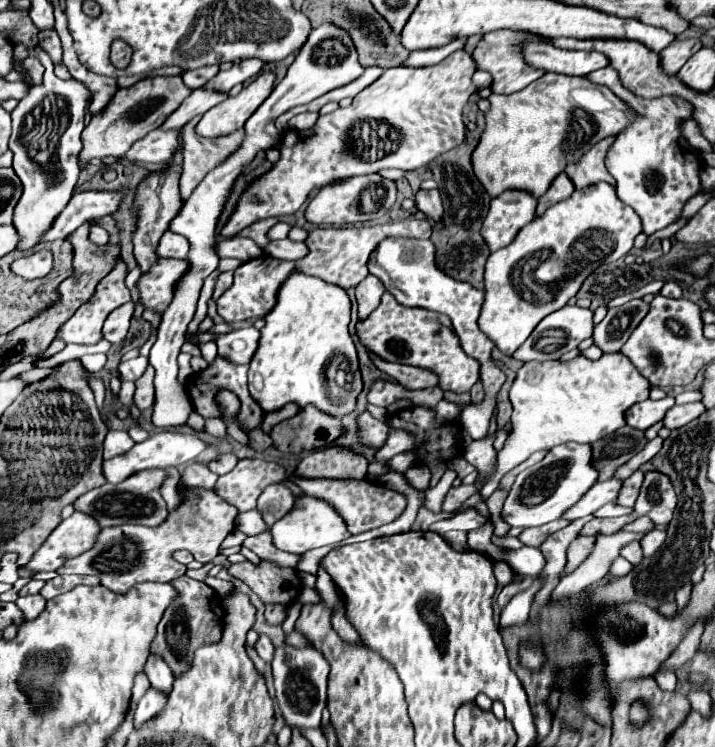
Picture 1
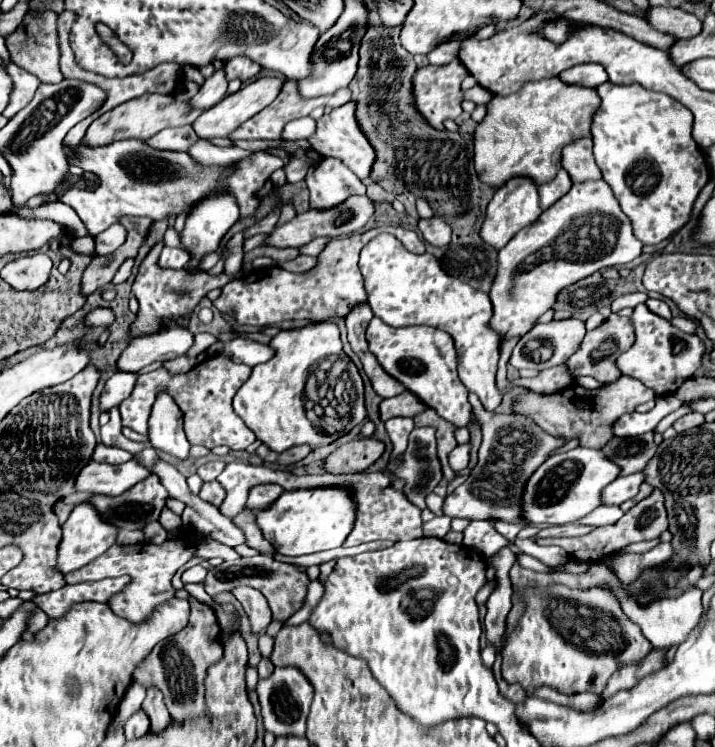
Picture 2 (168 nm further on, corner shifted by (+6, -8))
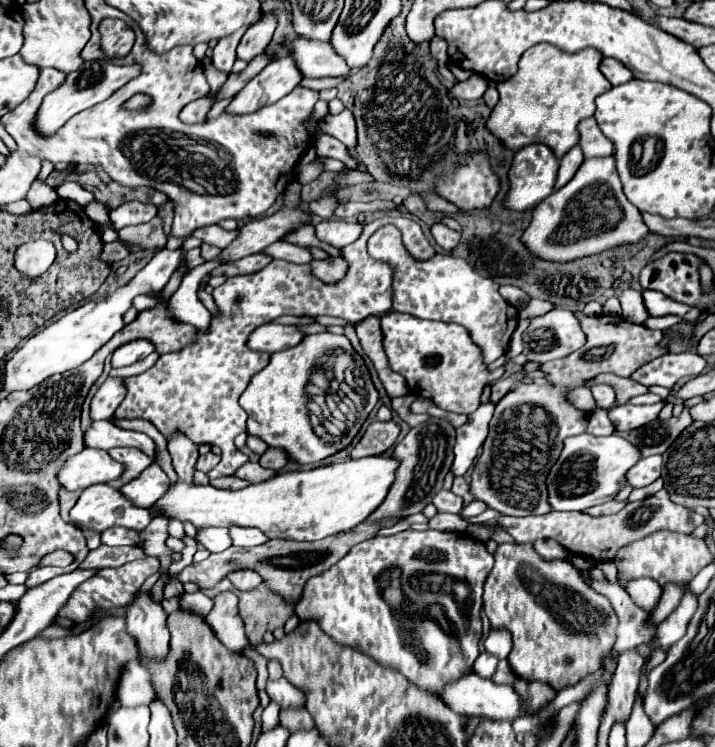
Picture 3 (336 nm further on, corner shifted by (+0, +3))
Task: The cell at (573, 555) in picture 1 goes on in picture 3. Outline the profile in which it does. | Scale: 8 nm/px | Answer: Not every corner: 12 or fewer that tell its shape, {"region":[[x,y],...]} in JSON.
{"region":[[481,652],[473,672],[491,678],[495,674],[495,656]]}

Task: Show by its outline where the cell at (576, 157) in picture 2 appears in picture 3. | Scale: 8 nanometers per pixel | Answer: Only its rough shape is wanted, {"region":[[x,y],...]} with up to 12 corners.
{"region":[[595,118],[579,124],[585,158],[611,156],[613,144]]}

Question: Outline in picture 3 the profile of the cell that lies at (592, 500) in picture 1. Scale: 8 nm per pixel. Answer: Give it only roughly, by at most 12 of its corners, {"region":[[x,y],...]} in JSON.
{"region":[[661,456],[641,458],[629,470],[633,488],[661,476]]}

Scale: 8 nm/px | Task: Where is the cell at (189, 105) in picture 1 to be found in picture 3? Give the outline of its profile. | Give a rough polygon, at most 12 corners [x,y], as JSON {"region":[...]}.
{"region":[[245,28],[225,36],[213,48],[213,64],[231,72]]}

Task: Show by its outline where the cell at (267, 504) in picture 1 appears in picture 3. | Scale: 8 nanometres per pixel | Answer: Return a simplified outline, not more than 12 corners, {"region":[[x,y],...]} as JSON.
{"region":[[257,462],[243,464],[235,476],[249,482],[263,482],[275,472]]}

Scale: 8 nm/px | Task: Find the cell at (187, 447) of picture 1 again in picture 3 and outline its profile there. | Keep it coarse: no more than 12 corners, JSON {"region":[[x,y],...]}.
{"region":[[85,448],[65,460],[57,480],[83,490],[117,480],[123,466],[105,450]]}

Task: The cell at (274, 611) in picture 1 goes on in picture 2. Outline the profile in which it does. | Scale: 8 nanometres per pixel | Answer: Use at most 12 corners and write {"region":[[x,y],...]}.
{"region":[[249,587],[233,589],[253,633],[273,619],[267,599]]}

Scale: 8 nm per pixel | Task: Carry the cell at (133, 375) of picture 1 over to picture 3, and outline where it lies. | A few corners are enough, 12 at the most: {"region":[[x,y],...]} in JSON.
{"region":[[107,378],[91,400],[91,420],[109,420],[125,398]]}

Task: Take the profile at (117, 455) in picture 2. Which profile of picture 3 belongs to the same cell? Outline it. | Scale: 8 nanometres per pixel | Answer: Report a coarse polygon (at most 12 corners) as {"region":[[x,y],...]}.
{"region":[[111,448],[109,456],[125,472],[109,483],[121,488],[153,460],[139,448]]}

